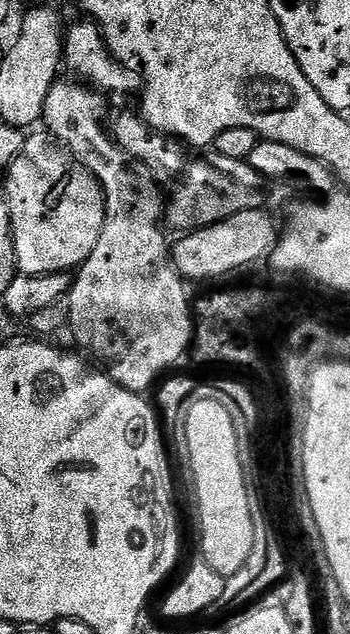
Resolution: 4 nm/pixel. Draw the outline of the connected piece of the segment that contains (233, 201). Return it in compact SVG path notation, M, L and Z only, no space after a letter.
M217 153L211 159L194 159L187 162L180 178L178 188L169 192L164 207L164 219L178 230L178 233L199 231L213 223L222 223L241 211L253 211L261 208L266 199L267 180L252 169L245 159L233 159Z

